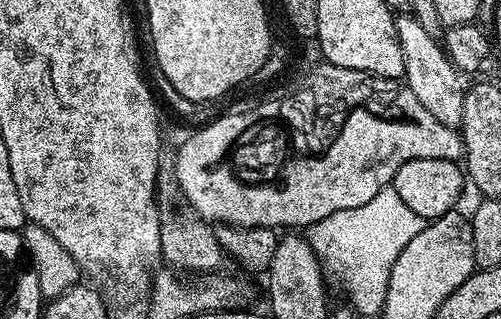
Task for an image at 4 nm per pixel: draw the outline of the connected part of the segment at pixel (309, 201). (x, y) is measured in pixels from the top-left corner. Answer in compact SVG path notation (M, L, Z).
M320 64L311 81L315 86L327 84L324 94L328 94L328 106L340 106L340 110L348 106L348 126L344 126L340 142L328 150L328 158L296 162L292 174L284 178L284 186L272 186L272 190L244 190L244 186L236 186L236 182L228 178L228 166L220 166L220 154L224 154L224 146L232 142L236 122L252 122L251 108L214 119L181 144L174 173L182 192L205 222L241 228L307 228L318 220L326 220L326 216L334 216L334 212L342 212L342 208L362 208L362 204L374 200L378 192L389 189L398 168L410 160L429 158L456 162L465 157L461 131L430 116L403 81L327 64Z

